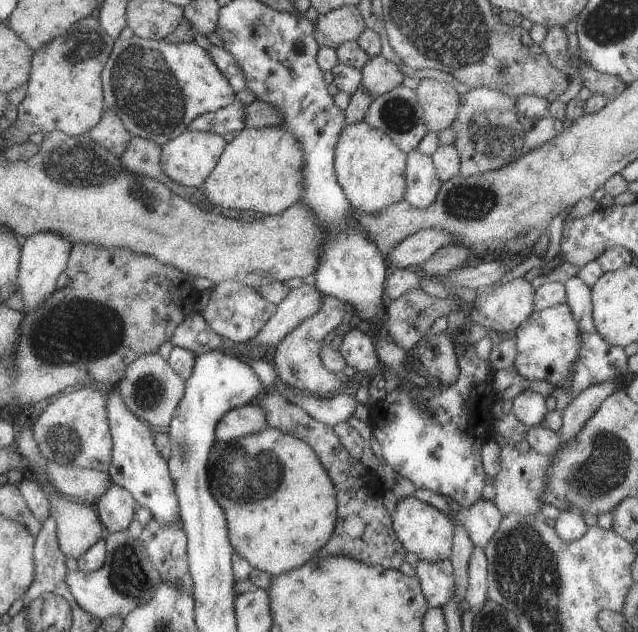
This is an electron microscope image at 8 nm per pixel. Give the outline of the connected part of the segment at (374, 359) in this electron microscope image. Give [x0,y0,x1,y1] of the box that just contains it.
[339,330,380,373]

